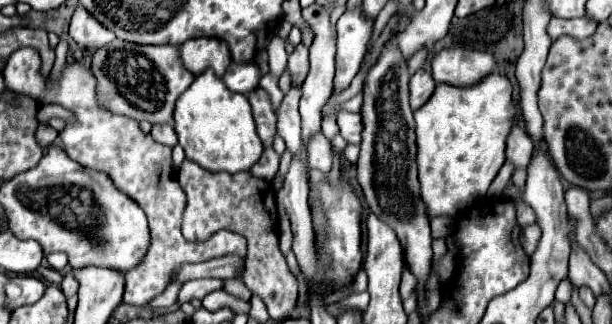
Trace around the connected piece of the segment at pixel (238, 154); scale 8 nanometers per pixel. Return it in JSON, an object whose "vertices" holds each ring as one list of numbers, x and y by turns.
{"vertices":[[211,69,197,75,191,87,177,99,173,123,186,158,207,171,227,171,233,175,249,171,265,149,255,131,247,97,243,93,229,91,223,81,211,73]]}

